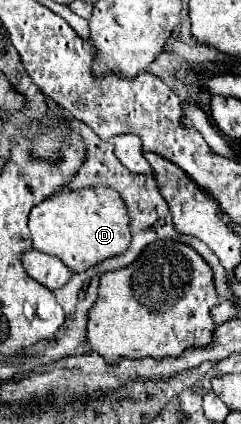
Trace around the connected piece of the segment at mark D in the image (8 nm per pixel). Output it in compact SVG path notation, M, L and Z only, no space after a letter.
M106 186L64 190L60 194L54 194L52 198L48 198L32 208L28 228L32 234L32 248L38 252L44 252L44 254L50 254L50 256L58 256L72 272L86 272L88 268L100 264L102 260L126 252L126 248L130 244L126 206L124 206L120 194Z

